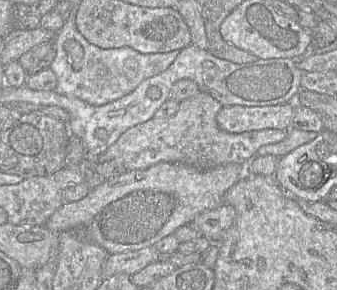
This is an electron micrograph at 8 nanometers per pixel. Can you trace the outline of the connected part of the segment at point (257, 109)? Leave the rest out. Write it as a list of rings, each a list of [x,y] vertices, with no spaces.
[[[295,101],[271,106],[226,106],[216,121],[220,129],[229,133],[243,133],[262,129],[291,128]]]

